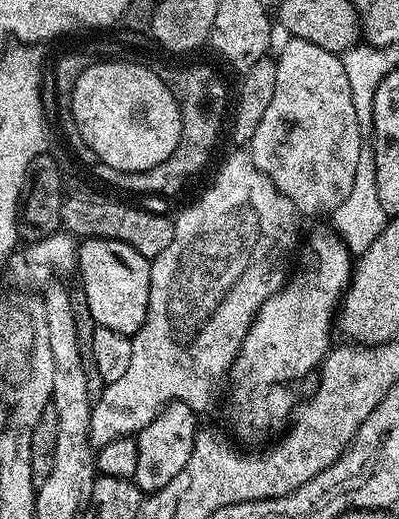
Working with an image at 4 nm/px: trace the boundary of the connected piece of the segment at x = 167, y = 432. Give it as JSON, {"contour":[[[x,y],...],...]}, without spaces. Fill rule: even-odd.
{"contour":[[[172,402],[167,407],[163,407],[158,412],[158,416],[143,431],[138,432],[136,436],[138,441],[136,473],[134,474],[133,481],[141,491],[153,493],[164,489],[164,485],[168,485],[168,481],[172,481],[172,477],[176,477],[176,473],[180,473],[180,469],[184,469],[184,465],[188,465],[188,457],[192,457],[194,439],[200,430],[198,419],[199,416],[188,405]]]}

